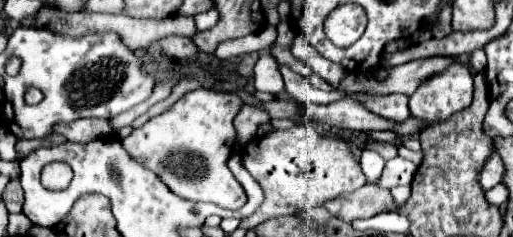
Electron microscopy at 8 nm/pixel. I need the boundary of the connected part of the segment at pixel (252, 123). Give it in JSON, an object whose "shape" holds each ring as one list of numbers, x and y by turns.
{"shape":[[243,104,241,112,235,116,235,128,237,128,237,142,239,144,247,144,251,138,255,138,257,128,261,124,267,124,271,118,269,114,261,108,255,108,251,104]]}

